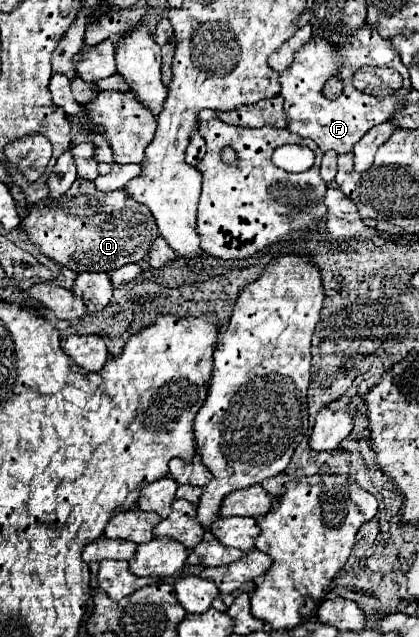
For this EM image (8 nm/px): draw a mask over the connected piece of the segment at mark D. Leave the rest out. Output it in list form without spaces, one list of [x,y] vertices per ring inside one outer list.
[[[82,178],[60,198],[58,206],[46,204],[40,210],[32,208],[32,214],[22,220],[20,230],[26,232],[42,254],[74,272],[112,272],[124,264],[136,264],[144,260],[152,242],[158,238],[154,218],[144,204],[132,202],[124,190],[100,194],[90,180]]]

